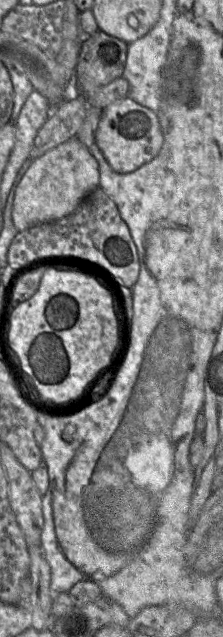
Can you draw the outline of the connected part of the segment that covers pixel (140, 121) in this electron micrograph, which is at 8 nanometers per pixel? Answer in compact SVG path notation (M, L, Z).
M129 97L117 100L103 110L95 134L95 144L108 164L121 174L133 172L152 160L159 153L163 140L156 114Z

